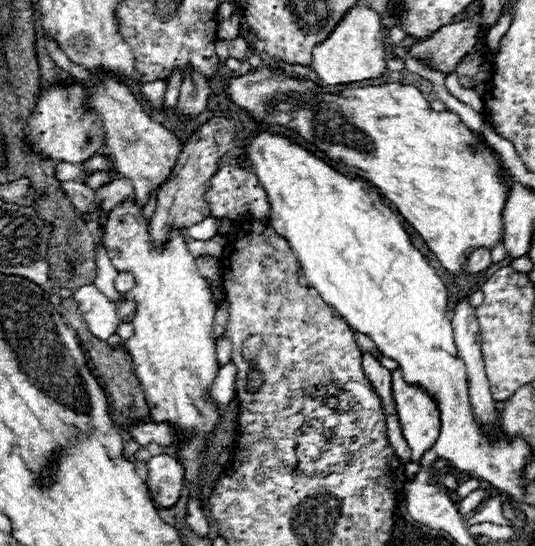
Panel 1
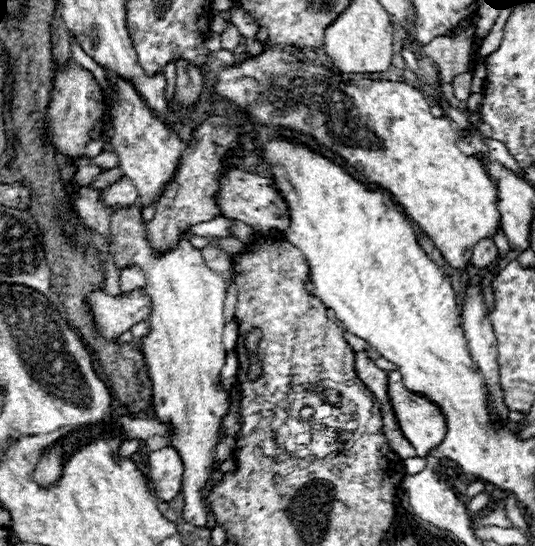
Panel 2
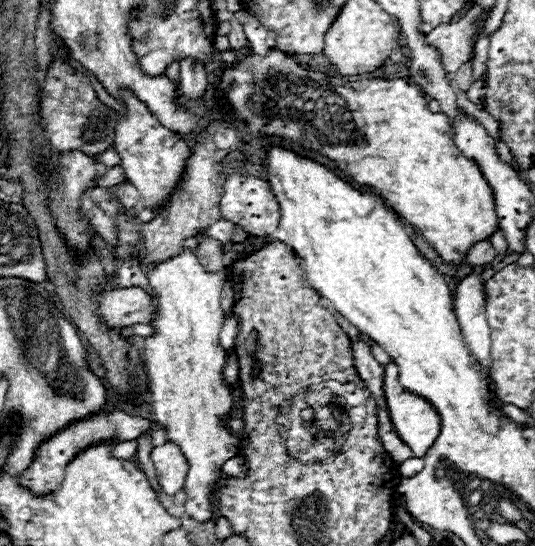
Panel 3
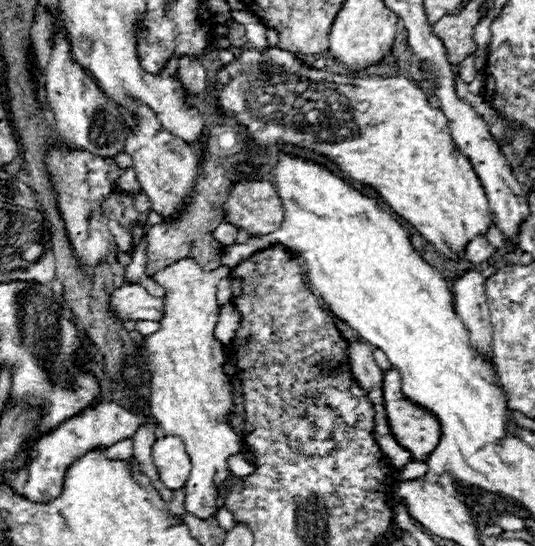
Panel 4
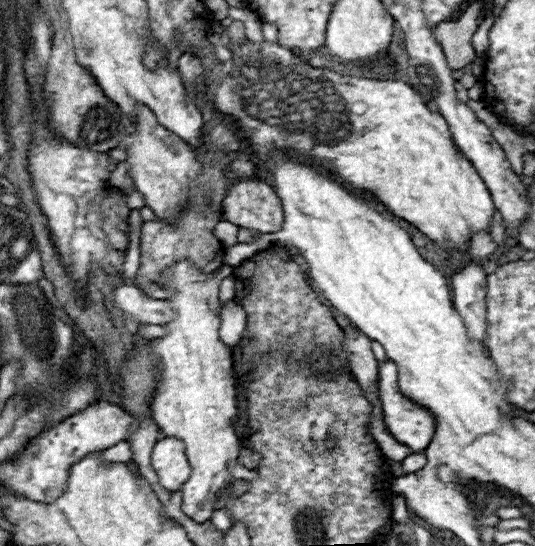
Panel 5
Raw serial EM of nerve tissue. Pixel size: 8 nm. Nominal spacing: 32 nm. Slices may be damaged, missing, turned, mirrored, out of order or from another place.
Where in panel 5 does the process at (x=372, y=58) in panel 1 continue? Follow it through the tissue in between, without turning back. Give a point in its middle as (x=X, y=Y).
(x=360, y=28)

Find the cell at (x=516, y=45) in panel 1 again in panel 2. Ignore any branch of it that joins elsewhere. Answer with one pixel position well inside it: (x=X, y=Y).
(x=531, y=83)

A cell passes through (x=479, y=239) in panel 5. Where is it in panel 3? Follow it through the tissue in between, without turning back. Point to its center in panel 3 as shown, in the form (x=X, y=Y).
(x=483, y=254)

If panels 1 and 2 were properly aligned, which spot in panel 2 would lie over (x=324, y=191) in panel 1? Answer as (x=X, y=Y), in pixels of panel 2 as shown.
(x=347, y=204)

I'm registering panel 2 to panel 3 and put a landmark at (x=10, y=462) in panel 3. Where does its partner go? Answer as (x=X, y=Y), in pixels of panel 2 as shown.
(x=13, y=461)

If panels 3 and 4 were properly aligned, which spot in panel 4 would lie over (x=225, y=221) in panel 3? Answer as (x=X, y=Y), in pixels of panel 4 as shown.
(x=226, y=223)

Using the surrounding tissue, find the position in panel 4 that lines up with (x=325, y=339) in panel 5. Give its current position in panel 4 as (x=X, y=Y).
(x=325, y=345)

